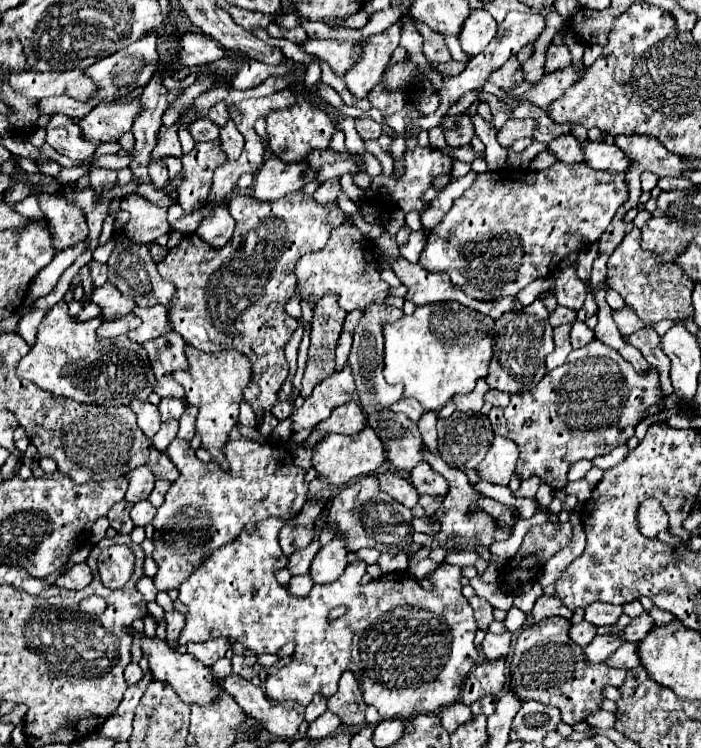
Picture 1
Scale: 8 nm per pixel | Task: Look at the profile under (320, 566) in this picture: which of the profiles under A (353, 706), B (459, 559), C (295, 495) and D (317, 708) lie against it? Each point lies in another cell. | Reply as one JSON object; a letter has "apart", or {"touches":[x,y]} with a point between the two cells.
{"A":"apart","B":"apart","C":"apart","D":"apart"}

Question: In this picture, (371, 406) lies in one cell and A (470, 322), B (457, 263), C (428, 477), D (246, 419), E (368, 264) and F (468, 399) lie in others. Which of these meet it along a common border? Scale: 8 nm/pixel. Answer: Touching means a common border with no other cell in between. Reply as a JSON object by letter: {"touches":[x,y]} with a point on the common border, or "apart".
{"A":{"touches":[383,364]},"B":"apart","C":{"touches":[415,466]},"D":"apart","E":{"touches":[372,303]},"F":"apart"}

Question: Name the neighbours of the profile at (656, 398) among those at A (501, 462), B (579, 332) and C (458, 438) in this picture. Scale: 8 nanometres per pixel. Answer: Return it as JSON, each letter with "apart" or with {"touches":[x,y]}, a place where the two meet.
{"A":{"touches":[515,445]},"B":{"touches":[584,345]},"C":{"touches":[491,424]}}

